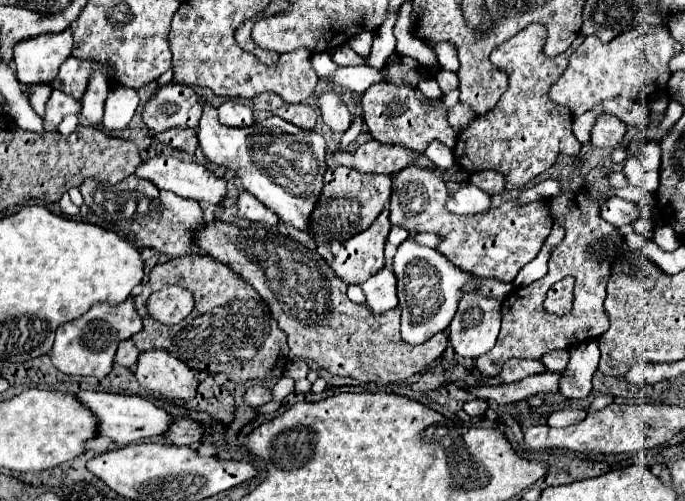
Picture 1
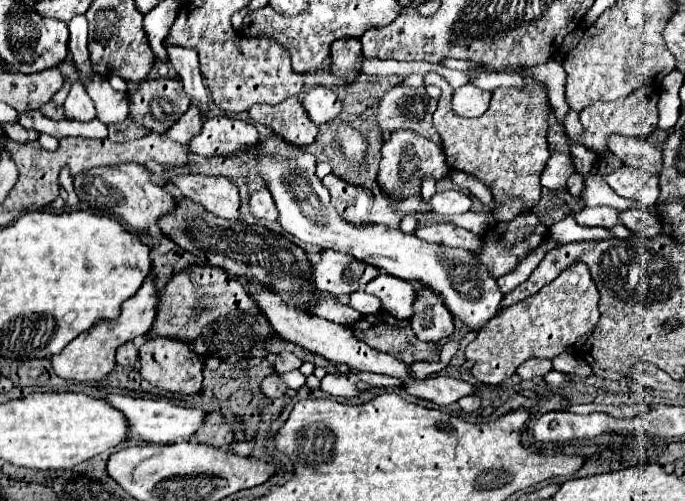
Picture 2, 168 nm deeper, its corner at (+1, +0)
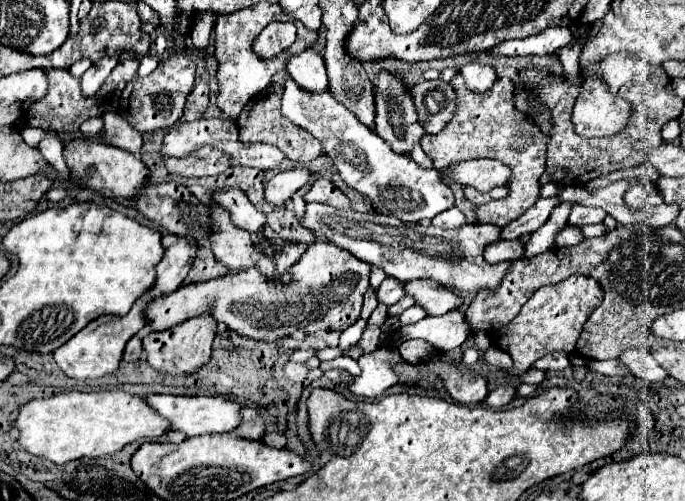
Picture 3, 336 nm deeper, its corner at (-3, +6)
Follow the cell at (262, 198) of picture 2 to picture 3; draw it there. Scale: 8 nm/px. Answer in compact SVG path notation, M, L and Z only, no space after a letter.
M297 167L291 171L277 173L271 181L265 185L265 199L271 207L283 207L297 189L301 189L309 181L309 169Z

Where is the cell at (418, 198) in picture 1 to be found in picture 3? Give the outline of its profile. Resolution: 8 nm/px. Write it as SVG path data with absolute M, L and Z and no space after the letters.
M379 73L375 87L377 87L377 91L375 91L375 105L377 105L377 115L375 115L377 129L375 131L377 131L377 135L381 139L385 139L385 143L389 143L389 147L393 151L411 155L413 145L421 143L425 129L417 121L417 113L413 109L413 101L411 101L411 95L409 95L405 83L389 73Z

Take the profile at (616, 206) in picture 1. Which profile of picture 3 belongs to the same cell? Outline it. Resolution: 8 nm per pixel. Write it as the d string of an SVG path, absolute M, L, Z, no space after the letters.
M573 207L571 215L567 219L567 223L571 225L587 225L587 223L603 223L603 219L607 217L605 211L601 211L601 207Z

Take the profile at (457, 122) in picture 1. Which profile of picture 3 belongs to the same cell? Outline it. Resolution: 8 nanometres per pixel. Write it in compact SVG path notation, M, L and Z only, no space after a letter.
M479 63L465 65L465 67L461 69L461 75L463 75L463 79L465 79L465 85L467 85L469 91L473 91L473 93L485 93L485 91L489 91L489 87L491 87L491 85L495 83L495 79L497 79L493 67L479 65Z

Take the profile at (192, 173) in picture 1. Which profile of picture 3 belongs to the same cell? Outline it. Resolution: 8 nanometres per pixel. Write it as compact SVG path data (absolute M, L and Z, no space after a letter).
M239 187L217 189L211 193L211 199L231 215L237 227L249 233L261 233L265 225L265 215L255 209L255 205L247 199L245 191L241 191Z

